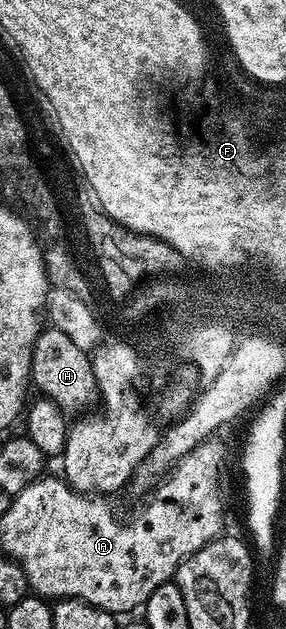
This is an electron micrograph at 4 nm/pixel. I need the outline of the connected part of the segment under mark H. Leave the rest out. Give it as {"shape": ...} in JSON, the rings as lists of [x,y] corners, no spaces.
{"shape":[[[52,326],[42,327],[37,334],[37,341],[31,354],[31,370],[29,371],[31,384],[44,399],[55,402],[66,414],[81,414],[98,395],[97,379],[93,373],[93,362],[90,353],[84,348],[75,346],[63,330]]]}

